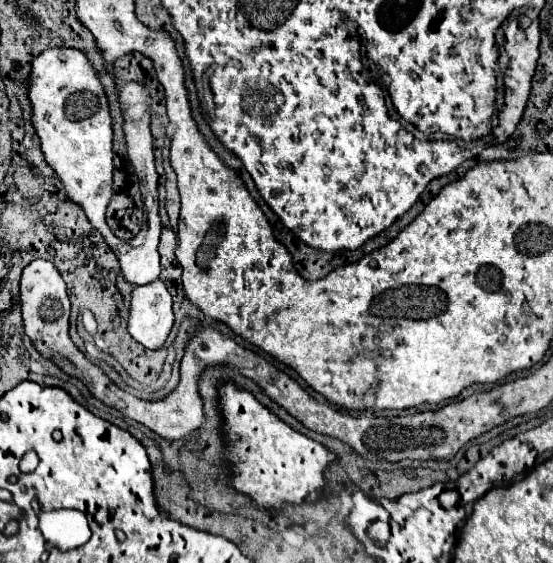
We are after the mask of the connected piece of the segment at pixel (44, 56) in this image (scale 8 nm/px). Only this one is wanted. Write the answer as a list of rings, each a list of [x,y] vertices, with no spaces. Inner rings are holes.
[[[66,47],[42,51],[30,61],[28,85],[28,99],[32,105],[32,127],[40,141],[40,151],[46,163],[56,171],[58,179],[62,181],[66,197],[82,209],[106,209],[112,199],[112,193],[106,193],[106,189],[112,187],[112,125],[108,113],[108,99],[86,55],[78,49]],[[86,197],[98,197],[98,201],[106,201],[106,205],[90,205]]]

